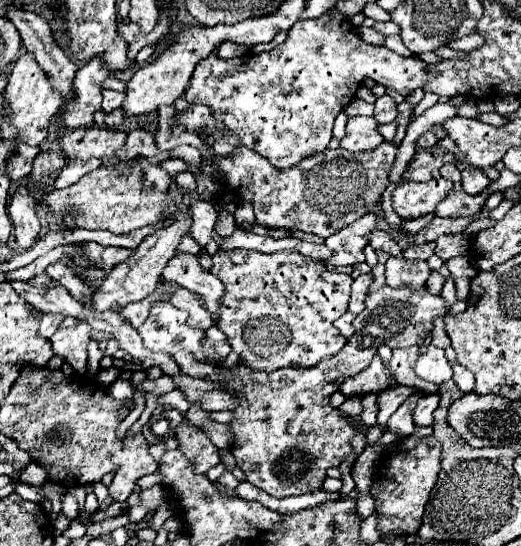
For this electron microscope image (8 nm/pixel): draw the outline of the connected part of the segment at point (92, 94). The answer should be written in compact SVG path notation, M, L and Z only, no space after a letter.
M99 57L87 61L77 71L77 101L73 101L73 105L69 105L69 113L61 117L65 127L77 129L93 123L93 113L101 109L101 83L109 75L109 69L105 69Z

